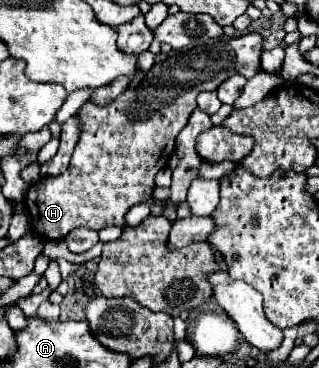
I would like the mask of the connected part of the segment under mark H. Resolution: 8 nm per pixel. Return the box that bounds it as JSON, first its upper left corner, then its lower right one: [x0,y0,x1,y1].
[26,31,264,241]

